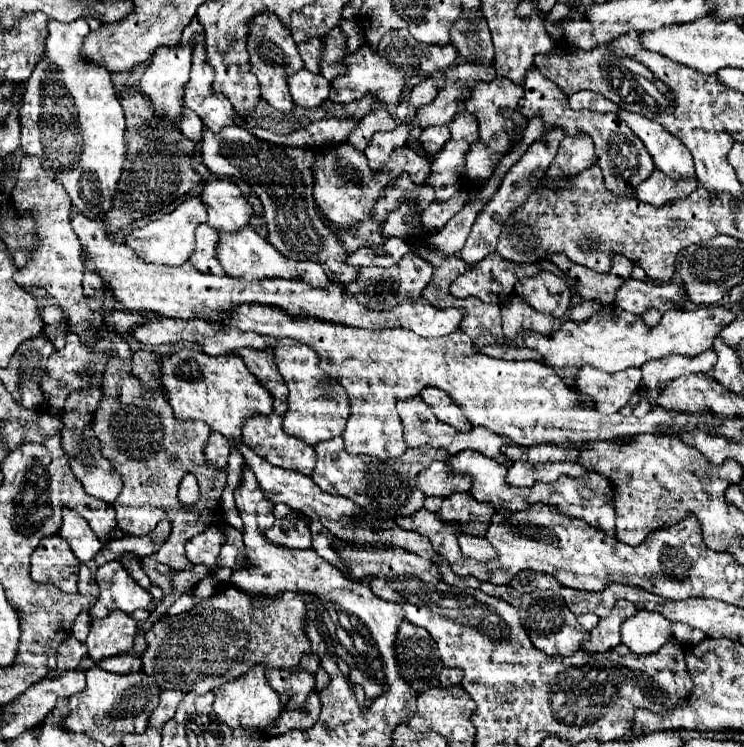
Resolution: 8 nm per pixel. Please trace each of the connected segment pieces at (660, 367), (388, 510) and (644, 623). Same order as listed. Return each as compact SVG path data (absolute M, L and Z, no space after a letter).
M704 351L700 357L670 355L664 359L648 361L640 367L642 369L642 383L640 383L642 397L648 399L648 393L660 393L670 381L674 381L680 375L710 373L714 365L716 365L714 351Z
M342 437L316 443L314 451L316 451L316 467L312 473L312 481L330 495L342 495L352 499L364 511L368 511L374 519L380 519L380 521L406 517L422 509L426 495L420 493L420 489L416 487L416 477L432 461L448 457L448 451L444 451L442 455L440 449L420 447L420 449L406 449L402 457L392 461L376 461L376 457L360 457L360 455L346 453Z
M638 609L636 615L622 625L622 643L636 655L654 653L670 639L674 639L672 623L660 613Z

